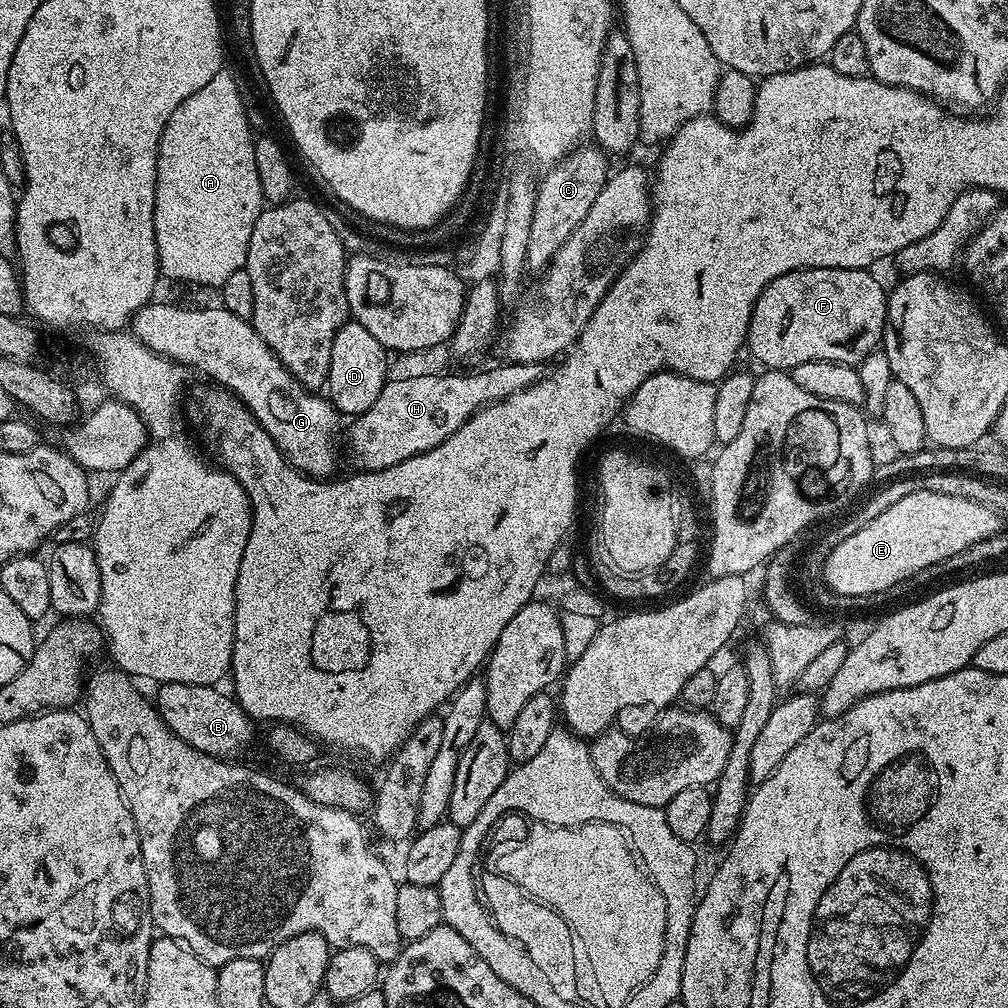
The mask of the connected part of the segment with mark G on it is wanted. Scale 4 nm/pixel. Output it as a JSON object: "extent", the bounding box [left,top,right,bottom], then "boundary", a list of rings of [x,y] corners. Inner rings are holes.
{"extent":[130,302,342,478],"boundary":[[[149,302],[143,304],[132,316],[130,331],[133,336],[138,337],[143,344],[150,350],[170,358],[175,364],[182,364],[189,369],[197,368],[204,376],[209,376],[209,381],[223,386],[232,392],[244,403],[245,406],[254,414],[254,418],[274,438],[278,450],[282,453],[285,460],[296,469],[303,472],[306,476],[313,478],[328,478],[333,475],[336,468],[336,443],[341,443],[342,428],[340,432],[340,421],[342,416],[337,412],[335,406],[323,395],[317,394],[313,389],[299,384],[282,366],[282,362],[258,338],[258,334],[252,328],[251,323],[236,315],[230,314],[222,306],[216,308],[179,308],[176,304],[156,304]]]}

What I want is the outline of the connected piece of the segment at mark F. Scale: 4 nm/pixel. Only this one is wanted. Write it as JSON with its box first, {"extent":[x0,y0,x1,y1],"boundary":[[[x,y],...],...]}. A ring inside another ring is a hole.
{"extent":[746,268,889,370],"boundary":[[[799,268],[796,272],[787,272],[770,282],[766,290],[757,298],[756,305],[750,318],[748,327],[748,338],[746,341],[747,351],[752,351],[752,356],[758,363],[764,364],[768,370],[791,370],[802,362],[814,362],[815,360],[833,360],[836,364],[850,364],[859,366],[866,358],[866,354],[877,351],[881,347],[884,339],[884,328],[887,322],[887,304],[889,293],[883,286],[872,277],[871,271],[863,268]]]}

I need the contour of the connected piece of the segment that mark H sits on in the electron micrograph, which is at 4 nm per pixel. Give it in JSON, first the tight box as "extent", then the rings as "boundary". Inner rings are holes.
{"extent":[346,362,545,472],"boundary":[[[500,362],[497,368],[492,368],[489,372],[472,372],[469,376],[404,376],[401,380],[389,379],[378,400],[365,413],[351,421],[352,429],[349,432],[347,429],[346,444],[348,440],[352,456],[360,463],[357,465],[361,469],[377,472],[390,466],[398,466],[398,462],[406,462],[406,458],[414,458],[446,442],[446,438],[457,432],[478,409],[505,400],[510,394],[525,392],[531,384],[537,384],[545,372],[544,364]]]}

